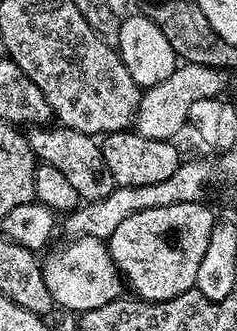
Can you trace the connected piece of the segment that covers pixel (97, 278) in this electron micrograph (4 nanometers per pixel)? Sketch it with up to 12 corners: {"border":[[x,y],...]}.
{"border":[[98,237],[42,261],[46,288],[73,315],[121,300],[126,285]]}

